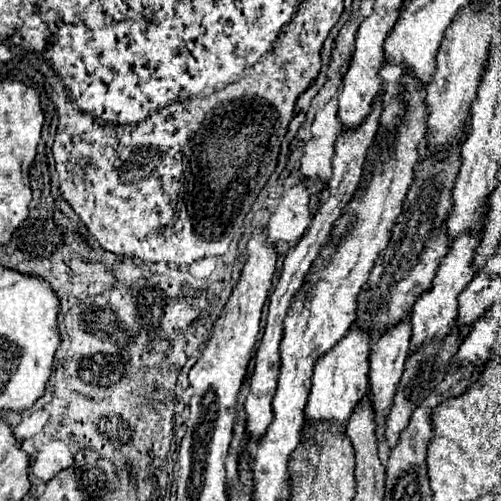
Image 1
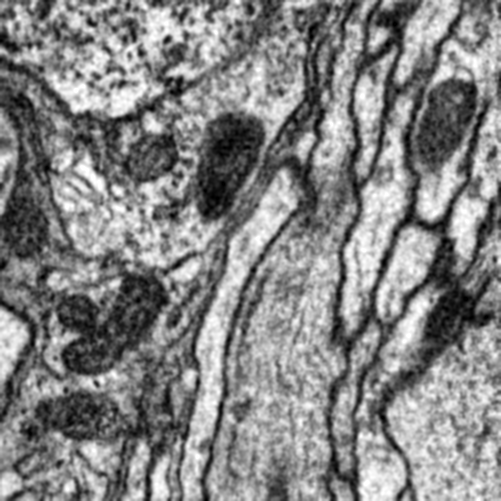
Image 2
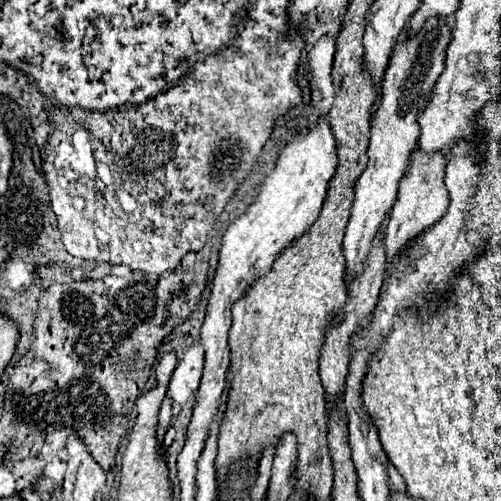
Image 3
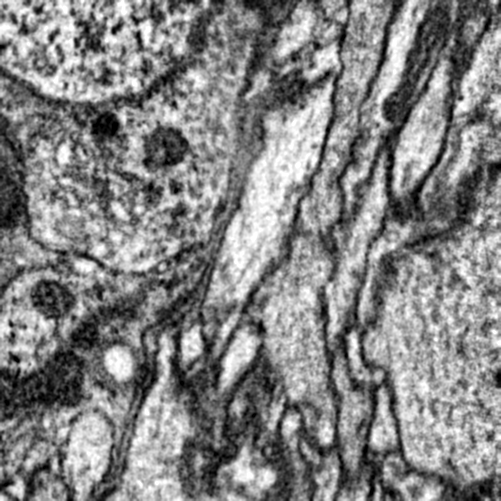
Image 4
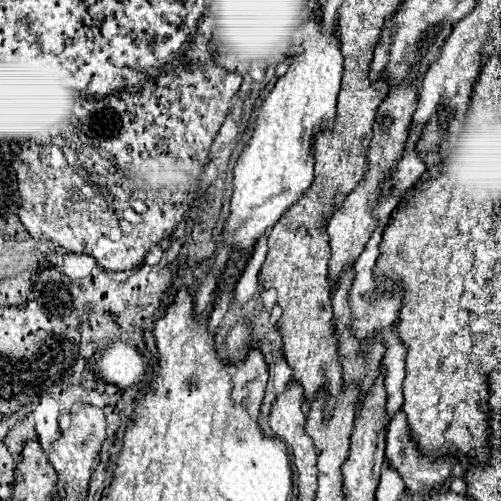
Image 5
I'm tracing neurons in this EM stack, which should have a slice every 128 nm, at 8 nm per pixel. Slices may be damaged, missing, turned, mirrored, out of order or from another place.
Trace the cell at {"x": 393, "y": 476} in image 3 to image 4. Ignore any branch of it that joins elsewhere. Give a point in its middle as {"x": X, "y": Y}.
{"x": 383, "y": 438}

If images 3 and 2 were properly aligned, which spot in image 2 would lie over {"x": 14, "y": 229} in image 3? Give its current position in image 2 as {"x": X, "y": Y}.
{"x": 6, "y": 231}

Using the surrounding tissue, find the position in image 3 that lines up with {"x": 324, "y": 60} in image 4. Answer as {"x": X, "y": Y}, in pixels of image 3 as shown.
{"x": 320, "y": 56}

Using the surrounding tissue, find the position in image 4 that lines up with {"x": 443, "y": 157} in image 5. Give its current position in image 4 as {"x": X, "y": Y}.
{"x": 433, "y": 158}

